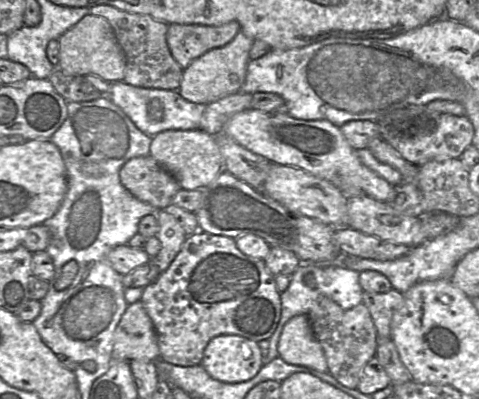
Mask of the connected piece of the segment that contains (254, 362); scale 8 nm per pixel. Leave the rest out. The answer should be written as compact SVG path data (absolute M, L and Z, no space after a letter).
M218 335L205 347L201 366L215 380L241 383L261 369L261 352L255 341L238 335Z

